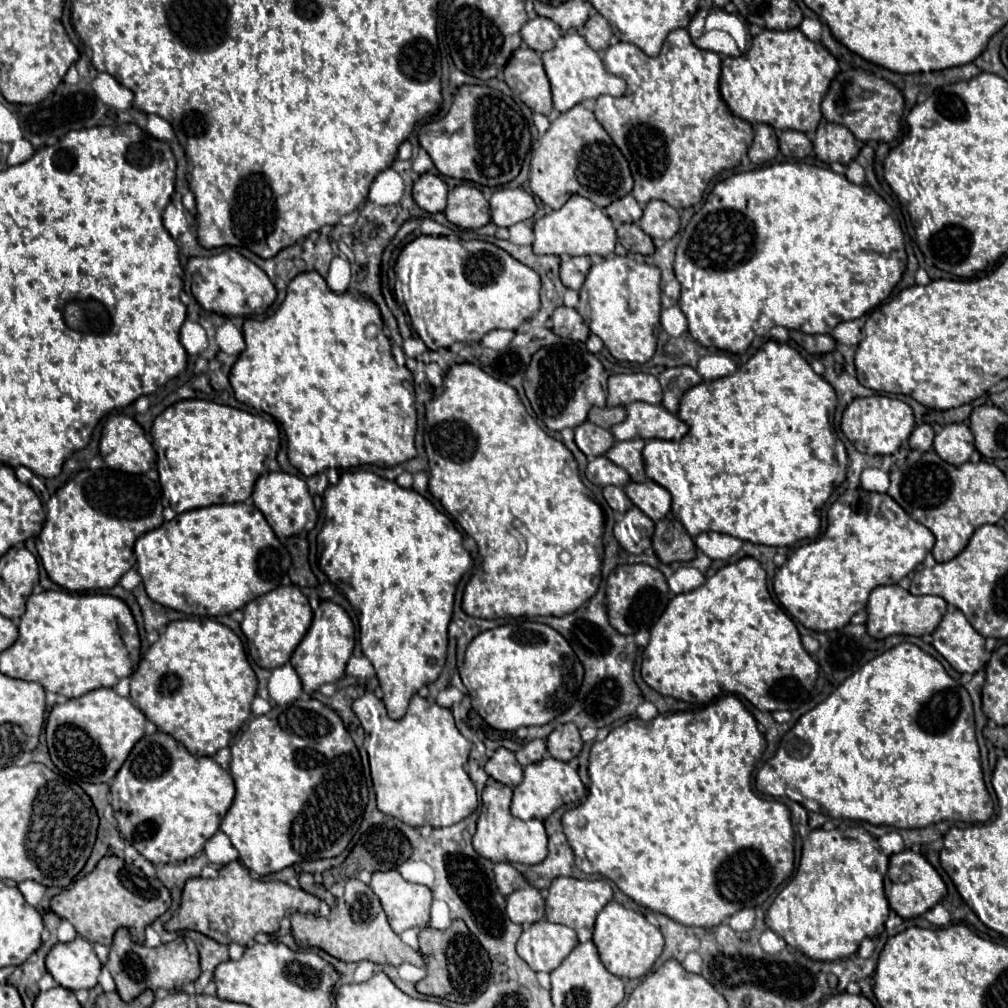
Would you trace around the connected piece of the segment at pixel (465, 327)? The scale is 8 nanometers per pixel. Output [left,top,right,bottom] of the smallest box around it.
[394,236,539,350]

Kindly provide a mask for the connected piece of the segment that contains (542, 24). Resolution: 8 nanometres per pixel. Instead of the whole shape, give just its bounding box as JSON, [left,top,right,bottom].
[521,16,561,52]

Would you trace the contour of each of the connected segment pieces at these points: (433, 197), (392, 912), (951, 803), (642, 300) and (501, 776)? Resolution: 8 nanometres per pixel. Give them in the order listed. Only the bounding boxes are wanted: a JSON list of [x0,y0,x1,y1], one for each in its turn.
[[413,174,447,214],[369,870,431,934],[755,644,993,828],[577,256,661,364],[485,748,523,786]]

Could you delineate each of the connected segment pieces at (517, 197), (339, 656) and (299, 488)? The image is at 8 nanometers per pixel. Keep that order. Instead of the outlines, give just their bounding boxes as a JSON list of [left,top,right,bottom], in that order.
[[491,188,537,228],[291,600,355,694],[253,472,317,536]]

